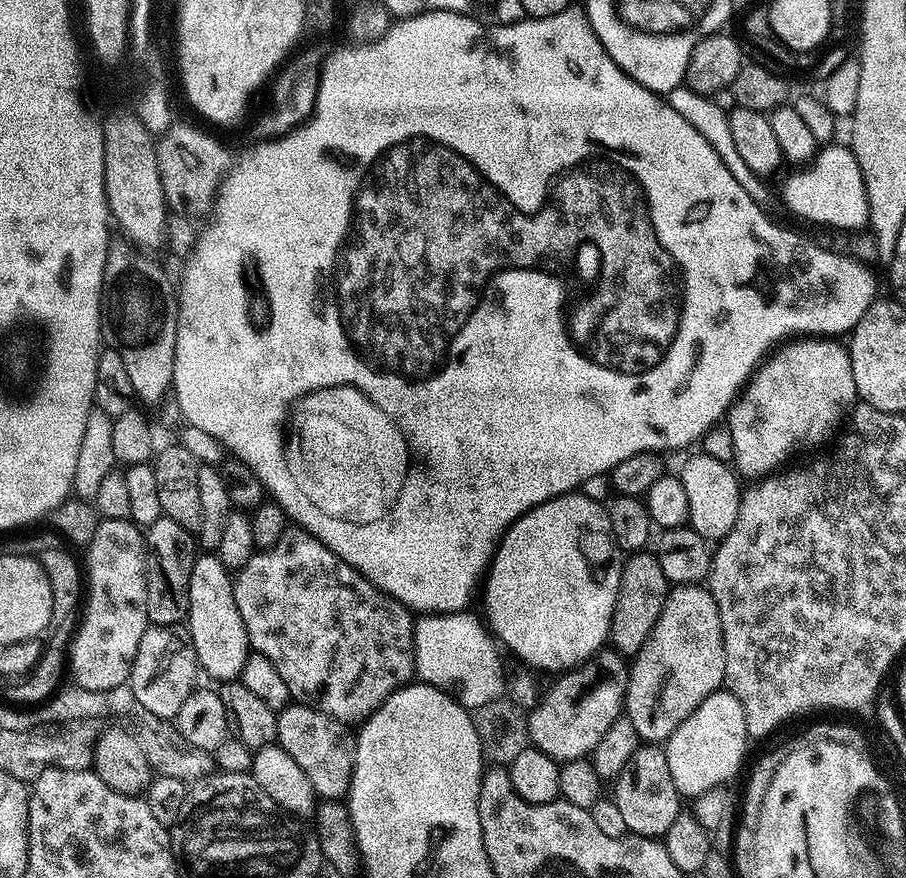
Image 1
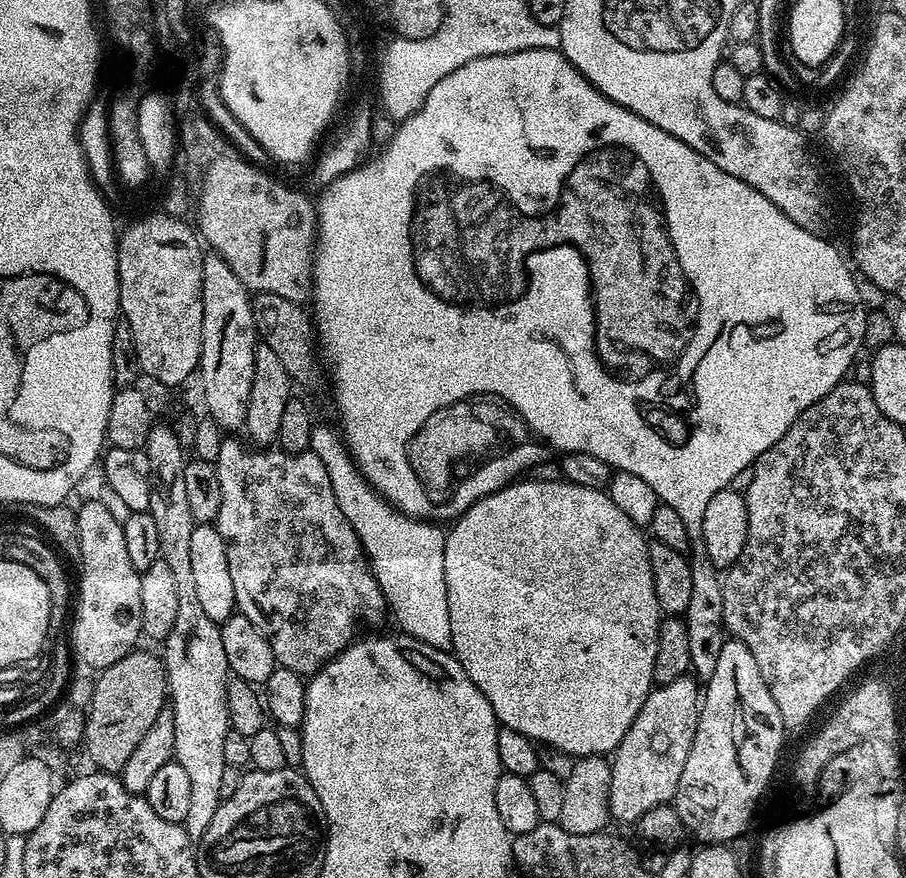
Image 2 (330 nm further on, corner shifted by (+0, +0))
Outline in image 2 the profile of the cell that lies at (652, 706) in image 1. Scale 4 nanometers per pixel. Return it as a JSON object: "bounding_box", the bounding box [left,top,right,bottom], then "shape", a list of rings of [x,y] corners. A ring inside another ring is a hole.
{"bounding_box":[609,675,701,825],"shape":[[[691,675],[653,687],[646,702],[642,702],[642,710],[638,710],[638,718],[626,730],[626,738],[610,756],[609,814],[613,821],[635,825],[650,810],[675,801],[682,766],[686,766],[686,754],[690,754],[694,742],[701,703],[701,685]]]}

